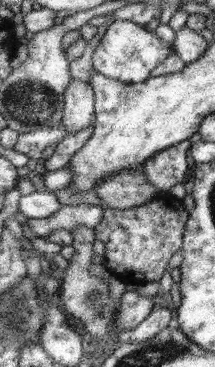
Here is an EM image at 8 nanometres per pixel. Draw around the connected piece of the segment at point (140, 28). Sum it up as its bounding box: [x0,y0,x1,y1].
[92,20,175,83]

